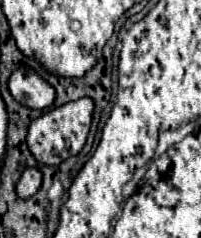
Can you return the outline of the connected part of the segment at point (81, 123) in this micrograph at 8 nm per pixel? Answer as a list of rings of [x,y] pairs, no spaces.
[[[79,98],[73,102],[67,102],[59,108],[53,108],[45,114],[41,114],[39,118],[35,118],[29,124],[29,134],[27,134],[27,146],[31,150],[31,154],[35,156],[35,160],[39,164],[47,164],[47,166],[57,166],[63,160],[67,160],[69,156],[75,156],[81,152],[81,148],[85,146],[89,128],[91,128],[91,116],[93,116],[93,100],[91,98]]]

